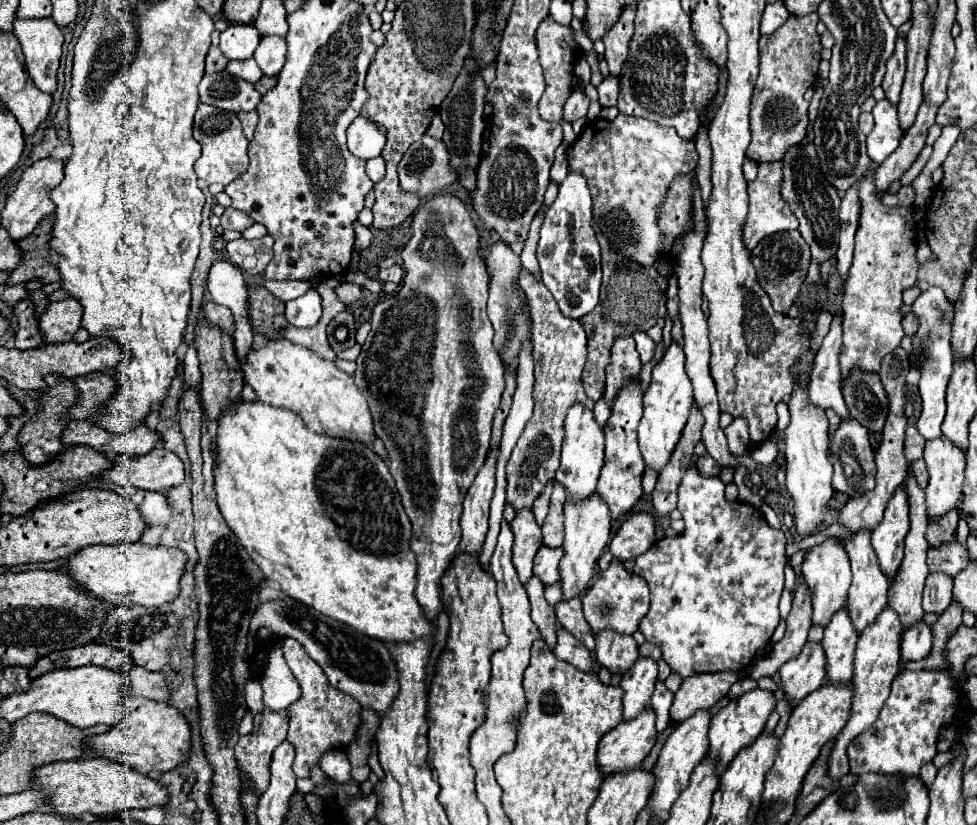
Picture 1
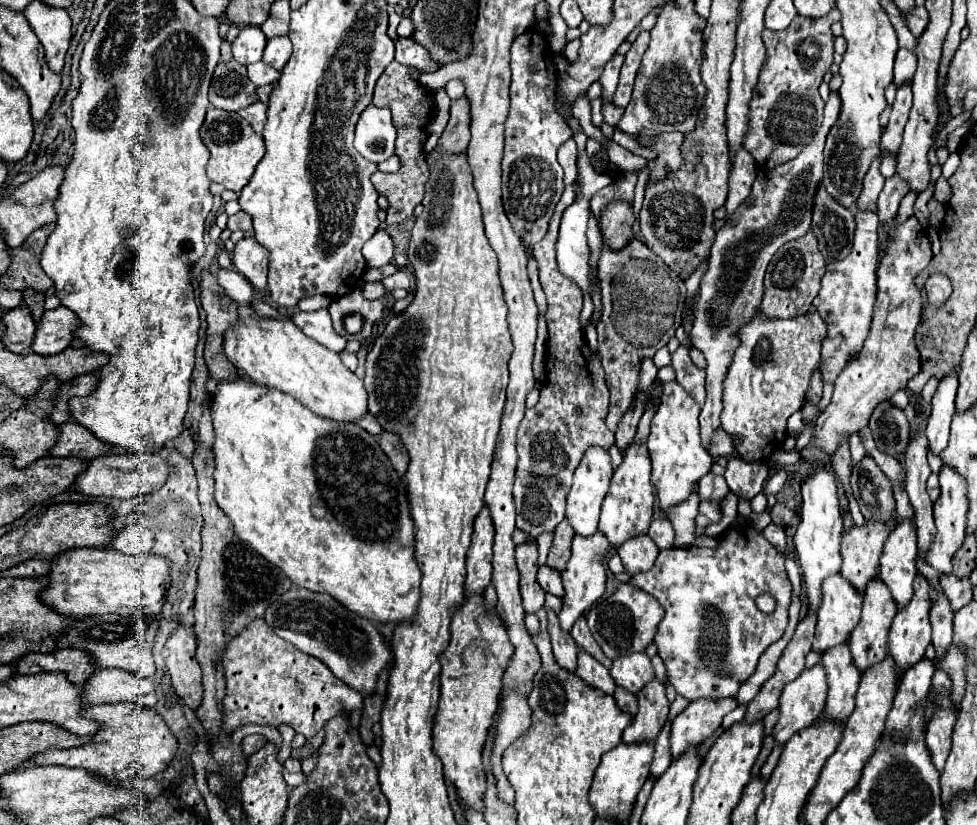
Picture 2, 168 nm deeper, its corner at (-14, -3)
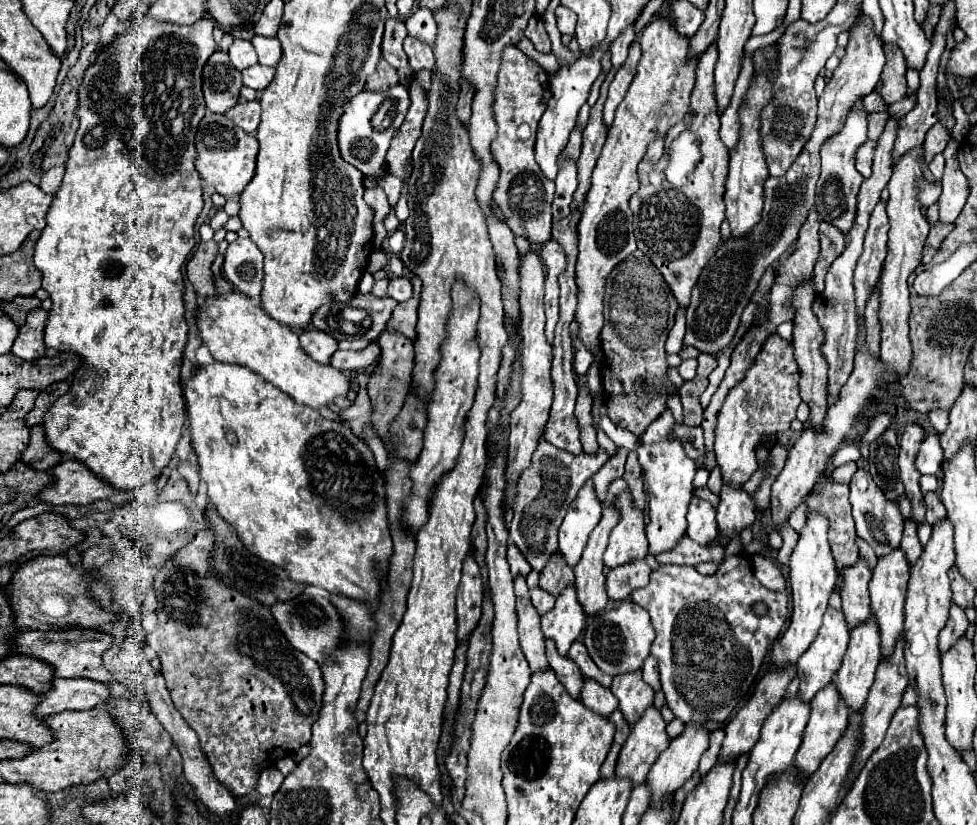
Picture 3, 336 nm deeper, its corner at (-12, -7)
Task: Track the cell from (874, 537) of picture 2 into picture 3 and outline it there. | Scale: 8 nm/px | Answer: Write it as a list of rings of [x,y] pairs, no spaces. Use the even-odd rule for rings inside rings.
[[[861,560],[857,562],[857,566],[851,566],[843,574],[841,600],[843,600],[843,614],[849,630],[869,620],[869,590],[867,590],[869,578],[871,578],[871,570]]]

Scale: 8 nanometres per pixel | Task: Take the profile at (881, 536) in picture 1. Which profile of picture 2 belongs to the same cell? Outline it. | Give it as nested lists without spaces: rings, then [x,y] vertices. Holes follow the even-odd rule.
[[[903,518],[889,534],[881,564],[879,578],[889,586],[897,608],[901,610],[913,596],[913,578],[917,574],[917,528],[911,518]]]

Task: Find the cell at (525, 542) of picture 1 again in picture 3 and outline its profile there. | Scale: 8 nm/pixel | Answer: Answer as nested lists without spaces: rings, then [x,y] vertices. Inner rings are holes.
[[[517,576],[515,580],[515,596],[517,596],[517,626],[519,626],[519,646],[529,662],[531,672],[547,670],[547,658],[545,658],[545,640],[541,638],[539,628],[539,614],[533,610],[533,604],[529,602],[529,588],[525,584],[523,576]]]

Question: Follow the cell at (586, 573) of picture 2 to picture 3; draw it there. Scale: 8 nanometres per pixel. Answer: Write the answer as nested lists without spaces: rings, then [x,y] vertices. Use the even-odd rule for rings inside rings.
[[[571,586],[569,590],[563,590],[561,598],[557,598],[555,608],[541,618],[541,632],[547,640],[555,642],[561,656],[567,656],[571,644],[581,636],[583,628],[585,614]]]

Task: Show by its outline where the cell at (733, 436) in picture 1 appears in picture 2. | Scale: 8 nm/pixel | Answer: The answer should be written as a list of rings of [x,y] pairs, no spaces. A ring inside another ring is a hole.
[[[719,428],[715,432],[709,454],[711,456],[731,456],[731,454],[735,454],[735,446],[737,446],[737,440],[731,434],[727,434],[723,428]]]

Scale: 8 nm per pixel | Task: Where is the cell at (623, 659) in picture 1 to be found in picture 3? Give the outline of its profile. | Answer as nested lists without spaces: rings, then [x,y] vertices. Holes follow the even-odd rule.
[[[641,672],[633,674],[619,674],[613,678],[611,692],[619,700],[619,710],[623,712],[629,726],[641,718],[641,714],[653,704],[653,690],[643,682]]]

